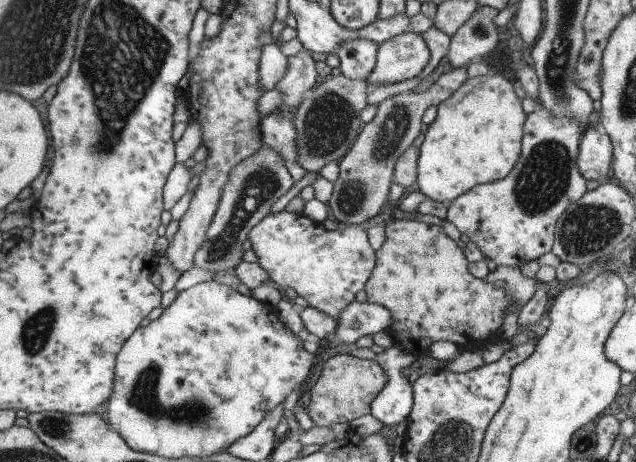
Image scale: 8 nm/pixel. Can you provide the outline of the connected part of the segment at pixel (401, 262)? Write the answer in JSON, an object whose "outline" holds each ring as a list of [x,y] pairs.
{"outline":[[[398,218],[386,224],[384,230],[386,244],[378,252],[378,266],[366,286],[366,292],[370,304],[382,304],[392,310],[394,326],[390,328],[390,334],[394,342],[404,350],[418,348],[422,346],[422,342],[428,342],[430,348],[434,342],[454,342],[458,344],[458,348],[466,344],[488,344],[490,334],[494,334],[500,326],[500,320],[508,316],[504,314],[504,308],[508,306],[510,298],[504,294],[504,288],[494,288],[488,280],[476,280],[474,276],[470,276],[466,270],[468,264],[464,254],[440,226],[410,218]]]}

